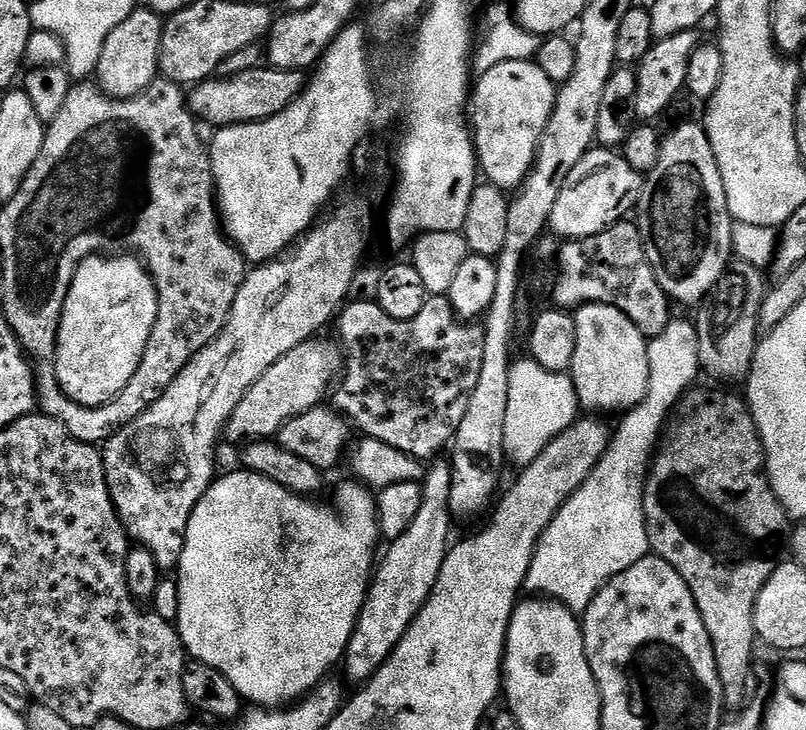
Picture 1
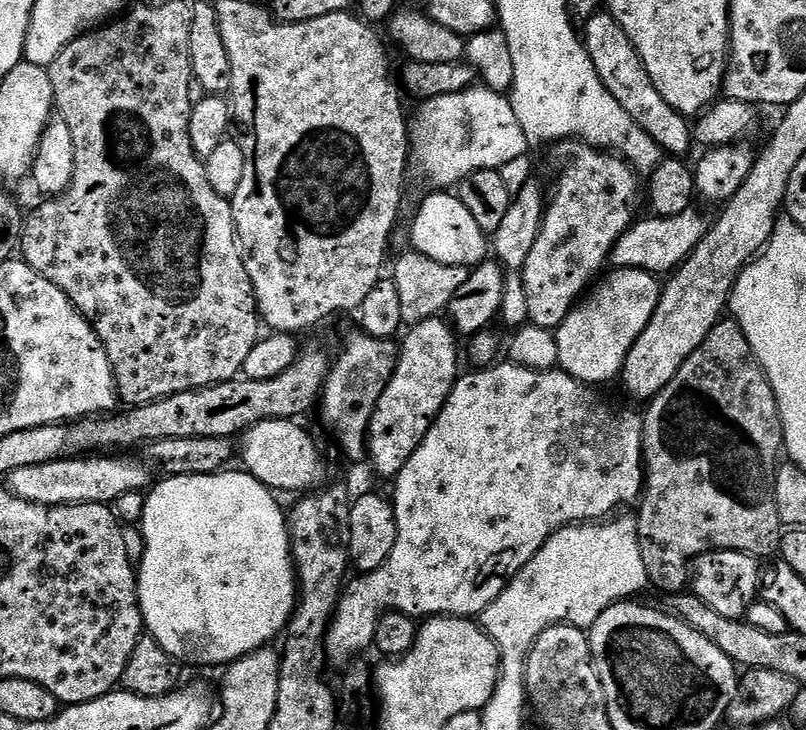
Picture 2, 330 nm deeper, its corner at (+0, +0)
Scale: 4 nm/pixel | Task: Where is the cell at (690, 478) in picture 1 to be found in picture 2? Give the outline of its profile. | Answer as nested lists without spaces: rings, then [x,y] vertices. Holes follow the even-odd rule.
[[[731,318],[721,319],[720,323],[706,334],[706,342],[682,362],[678,374],[670,378],[668,385],[657,396],[653,396],[647,405],[648,412],[643,413],[644,418],[644,490],[638,501],[638,542],[642,546],[642,562],[646,566],[648,583],[654,589],[661,588],[661,593],[675,594],[685,591],[690,584],[690,569],[694,562],[706,552],[713,550],[731,550],[733,552],[747,552],[749,554],[761,554],[760,552],[775,553],[780,547],[782,525],[778,514],[778,502],[774,498],[774,486],[776,485],[776,470],[778,461],[782,456],[784,446],[784,431],[782,430],[782,418],[776,405],[776,395],[770,386],[768,376],[762,365],[752,353],[750,342],[737,320]]]

